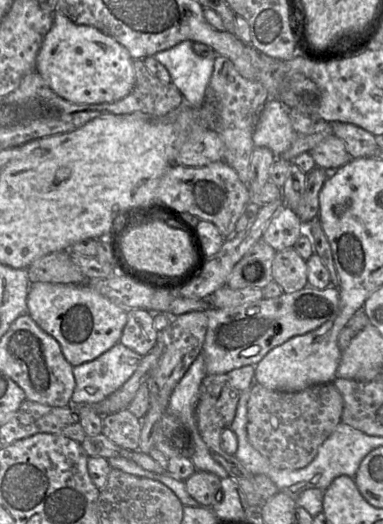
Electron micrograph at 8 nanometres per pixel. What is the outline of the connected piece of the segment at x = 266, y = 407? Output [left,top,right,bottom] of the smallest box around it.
[247,383,344,469]

